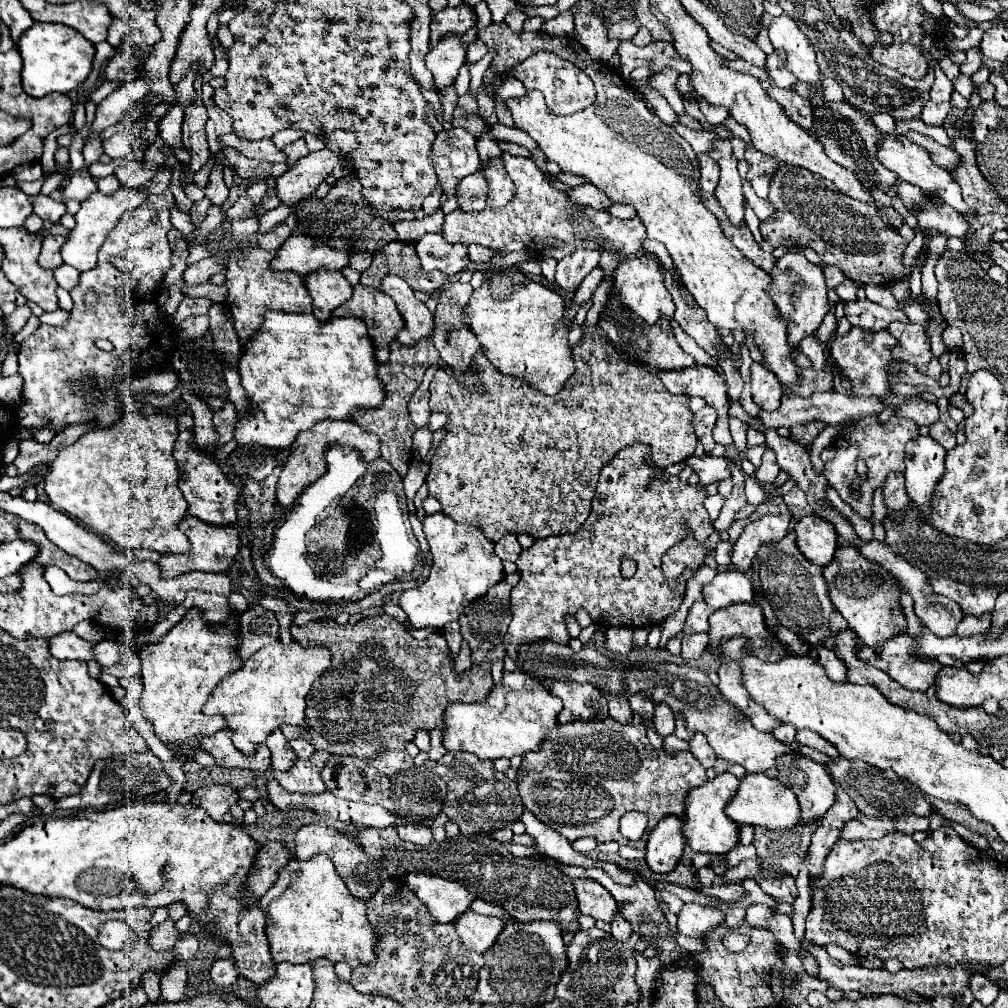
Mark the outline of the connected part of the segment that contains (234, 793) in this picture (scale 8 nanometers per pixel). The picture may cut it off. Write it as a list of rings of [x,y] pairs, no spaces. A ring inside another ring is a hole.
[[[212,784],[212,786],[202,786],[198,790],[198,802],[206,806],[208,814],[212,818],[222,818],[224,810],[234,806],[240,800],[240,794],[236,788],[230,788],[228,784]]]

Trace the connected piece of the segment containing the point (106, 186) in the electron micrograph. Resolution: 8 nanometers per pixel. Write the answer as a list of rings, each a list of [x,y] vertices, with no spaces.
[[[110,174],[106,178],[100,178],[97,182],[98,190],[104,192],[104,194],[112,194],[118,186],[120,186],[120,180],[118,180],[116,174]]]

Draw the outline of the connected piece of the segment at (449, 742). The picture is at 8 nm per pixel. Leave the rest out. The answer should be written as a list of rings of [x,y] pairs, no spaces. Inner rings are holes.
[[[514,670],[514,672],[504,672],[502,682],[492,688],[492,692],[480,700],[480,702],[454,702],[446,708],[444,712],[444,730],[442,730],[442,744],[448,752],[470,752],[476,754],[480,760],[496,760],[496,758],[512,758],[514,754],[524,756],[526,752],[534,752],[538,744],[542,744],[542,736],[554,728],[558,710],[562,710],[562,700],[556,696],[550,696],[542,684],[538,684],[534,678],[528,674]]]

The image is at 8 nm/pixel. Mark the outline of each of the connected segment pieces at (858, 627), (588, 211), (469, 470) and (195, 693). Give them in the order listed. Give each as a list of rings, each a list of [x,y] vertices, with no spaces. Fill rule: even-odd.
[[[840,546],[834,554],[834,560],[824,568],[824,580],[828,582],[828,588],[830,588],[830,600],[834,604],[834,608],[848,620],[850,628],[864,640],[866,646],[874,646],[876,642],[882,642],[882,640],[888,640],[890,636],[896,636],[896,634],[902,634],[906,632],[906,616],[902,612],[902,608],[898,606],[898,590],[894,590],[894,582],[890,578],[888,572],[884,572],[884,568],[876,562],[870,562],[866,560],[858,548],[852,548],[852,546]],[[882,584],[892,584],[890,590],[882,590]]]
[[[502,154],[502,160],[510,178],[516,184],[514,200],[498,210],[484,208],[480,212],[462,212],[458,208],[450,212],[444,220],[444,238],[448,242],[452,244],[476,242],[492,250],[500,250],[510,242],[522,242],[538,258],[554,258],[554,260],[562,260],[564,256],[570,256],[578,248],[612,250],[618,252],[622,260],[630,256],[648,254],[642,248],[646,228],[638,216],[630,220],[620,220],[610,216],[608,212],[598,212],[594,208],[574,204],[570,202],[566,192],[558,192],[556,188],[552,188],[552,184],[544,176],[544,172],[534,164],[534,160],[512,154]]]
[[[586,332],[582,344],[572,348],[572,360],[574,374],[556,396],[546,396],[544,392],[522,384],[522,380],[498,376],[482,356],[482,348],[478,350],[478,356],[474,356],[474,364],[478,364],[478,376],[482,376],[486,394],[466,392],[454,376],[446,376],[440,368],[436,370],[430,382],[430,408],[432,412],[446,412],[448,424],[446,438],[430,462],[426,484],[430,496],[442,504],[442,512],[446,512],[454,522],[480,528],[492,542],[498,542],[508,532],[516,536],[530,534],[536,540],[552,534],[570,534],[576,532],[590,514],[590,502],[594,498],[602,466],[620,450],[634,442],[650,444],[650,462],[656,468],[684,462],[694,454],[696,434],[690,424],[690,398],[666,392],[658,372],[630,364],[606,338],[594,332]]]
[[[228,596],[230,606],[236,608],[236,614],[230,616],[220,628],[208,630],[206,620],[200,616],[198,610],[190,610],[180,624],[176,624],[160,644],[146,646],[140,652],[142,662],[142,694],[140,694],[140,708],[148,722],[154,726],[154,734],[166,746],[176,746],[182,756],[184,750],[196,748],[198,738],[212,736],[218,730],[226,728],[222,718],[216,716],[202,716],[202,706],[206,704],[208,696],[214,688],[230,674],[234,674],[242,660],[234,656],[234,624],[238,614],[242,614],[248,604],[242,596]]]

